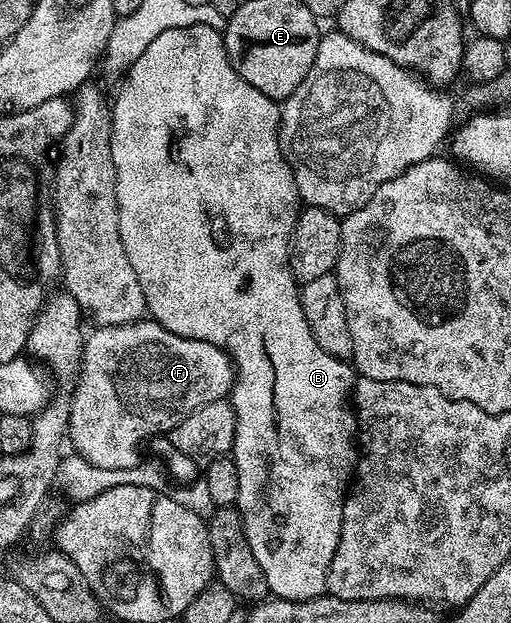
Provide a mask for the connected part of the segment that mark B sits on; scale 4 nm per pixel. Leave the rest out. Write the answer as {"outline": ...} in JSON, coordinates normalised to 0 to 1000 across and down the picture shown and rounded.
{"outline":[[[403,39],[327,47],[315,53],[282,80],[280,88],[254,104],[225,148],[229,161],[217,165],[213,231],[229,279],[233,380],[241,380],[241,400],[249,400],[249,419],[256,419],[264,445],[272,445],[290,504],[299,517],[319,522],[319,528],[360,544],[405,547],[434,557],[454,576],[460,591],[452,629],[452,645],[460,657],[460,708],[452,735],[460,753],[468,753],[468,798],[460,812],[479,844],[483,875],[491,875],[491,888],[499,888],[499,900],[507,900],[515,912],[528,950],[540,960],[583,965],[622,961],[640,949],[640,920],[656,894],[671,843],[675,796],[703,735],[699,668],[687,645],[695,596],[677,578],[658,576],[628,559],[609,535],[609,522],[601,522],[601,509],[593,509],[589,462],[566,417],[566,395],[573,385],[581,340],[591,337],[593,327],[581,315],[571,266],[550,242],[550,172],[544,161],[507,149],[499,136],[483,136],[483,130],[468,124],[440,83],[434,51],[407,45]]]}

